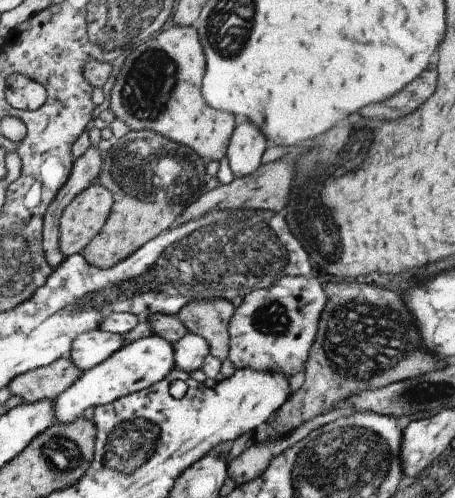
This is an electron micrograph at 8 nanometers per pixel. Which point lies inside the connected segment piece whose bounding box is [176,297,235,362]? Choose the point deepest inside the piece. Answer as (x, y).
(208, 318)

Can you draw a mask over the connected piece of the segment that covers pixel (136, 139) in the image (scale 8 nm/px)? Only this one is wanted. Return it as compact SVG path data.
M150 129L130 130L113 140L99 174L100 184L113 194L113 207L101 233L81 252L85 259L98 268L113 267L180 222L183 210L207 190L206 163L189 146Z

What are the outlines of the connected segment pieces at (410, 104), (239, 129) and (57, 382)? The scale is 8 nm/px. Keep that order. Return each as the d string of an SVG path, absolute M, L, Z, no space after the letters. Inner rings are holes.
M424 70L424 74L420 74L420 78L404 86L404 90L396 94L396 98L390 98L388 102L378 102L376 106L366 106L364 110L360 110L360 114L364 118L396 120L400 116L414 112L422 102L426 102L428 96L432 96L434 88L436 88L436 72Z
M246 118L237 120L228 143L229 147L226 154L234 178L236 178L235 175L243 177L252 174L264 162L262 154L266 150L266 141L267 138L264 131L261 131L252 121Z
M67 356L49 365L15 376L7 388L12 396L20 396L24 403L58 398L83 373Z

